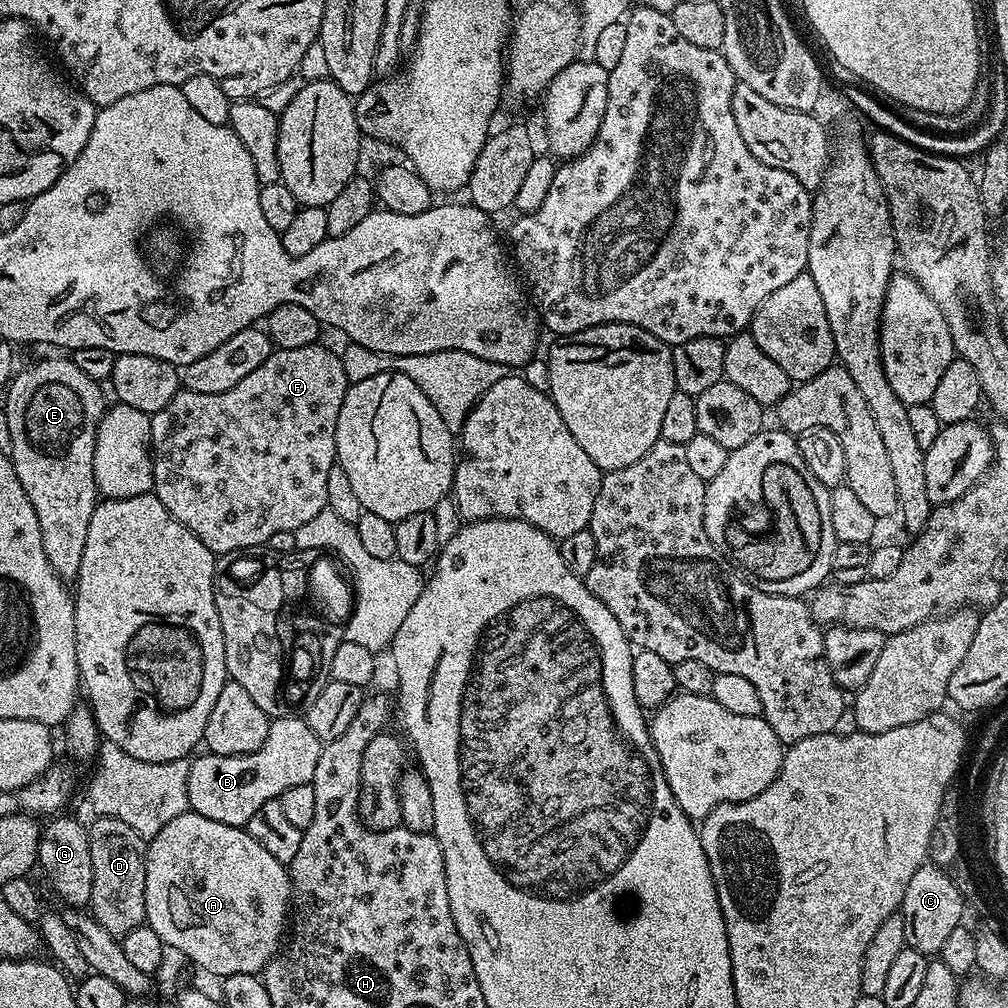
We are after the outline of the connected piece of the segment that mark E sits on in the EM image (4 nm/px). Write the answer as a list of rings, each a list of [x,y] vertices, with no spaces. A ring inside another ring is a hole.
[[[71,358],[64,360],[40,360],[29,368],[21,367],[7,385],[8,397],[4,400],[4,420],[12,443],[11,458],[18,482],[26,490],[26,498],[38,514],[38,526],[42,530],[42,550],[50,558],[50,566],[65,582],[75,581],[82,566],[82,550],[86,550],[86,530],[90,530],[90,518],[98,503],[94,478],[94,446],[98,426],[106,411],[104,392],[97,381],[92,380]]]

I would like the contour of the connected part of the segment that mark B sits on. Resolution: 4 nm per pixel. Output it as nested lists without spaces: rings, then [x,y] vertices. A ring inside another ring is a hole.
[[[278,716],[268,725],[266,742],[258,746],[250,754],[234,754],[233,756],[214,756],[211,754],[197,755],[190,766],[190,778],[186,782],[188,807],[191,811],[202,814],[202,818],[210,818],[214,822],[229,824],[235,828],[243,828],[248,819],[261,806],[271,800],[278,800],[286,790],[293,786],[302,786],[312,783],[314,770],[318,767],[318,758],[322,742],[310,730],[310,726],[300,716]]]

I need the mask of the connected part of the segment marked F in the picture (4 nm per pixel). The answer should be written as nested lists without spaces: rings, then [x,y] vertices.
[[[317,342],[310,346],[298,346],[297,348],[276,348],[258,366],[258,370],[250,370],[238,386],[230,386],[230,390],[222,390],[222,394],[198,394],[181,390],[162,406],[162,410],[151,413],[152,418],[152,469],[154,470],[154,482],[152,487],[154,495],[170,510],[182,526],[186,526],[199,540],[206,545],[213,554],[225,552],[238,552],[241,548],[260,548],[267,545],[274,534],[294,532],[302,522],[310,522],[322,509],[328,506],[326,498],[326,478],[330,478],[330,470],[336,464],[336,427],[338,426],[338,414],[342,410],[342,402],[346,398],[350,387],[346,378],[346,370],[342,370],[342,362],[339,355],[328,348],[323,348],[323,343]]]

